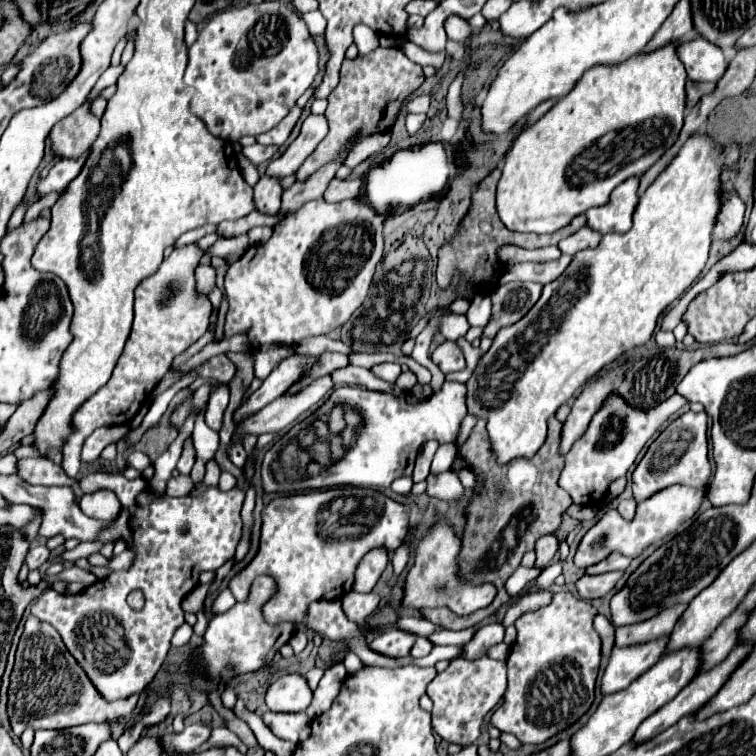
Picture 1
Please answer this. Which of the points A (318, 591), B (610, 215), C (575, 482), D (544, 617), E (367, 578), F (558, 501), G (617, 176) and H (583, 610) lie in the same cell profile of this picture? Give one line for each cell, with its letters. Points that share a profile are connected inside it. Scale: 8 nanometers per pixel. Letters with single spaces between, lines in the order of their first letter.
A
B
C
D H
E
F
G

